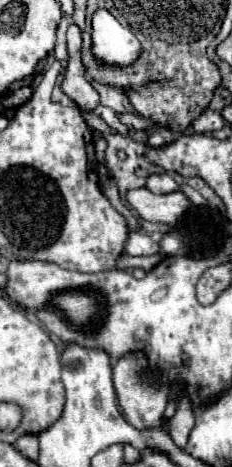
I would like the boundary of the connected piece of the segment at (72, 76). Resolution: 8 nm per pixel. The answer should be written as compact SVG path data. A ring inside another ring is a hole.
M77 26L67 30L67 46L69 46L69 66L61 90L85 112L93 112L99 106L99 94L85 80L83 64L81 64L81 32Z

